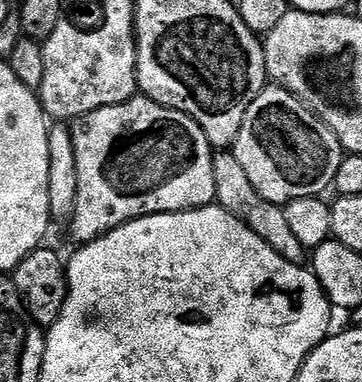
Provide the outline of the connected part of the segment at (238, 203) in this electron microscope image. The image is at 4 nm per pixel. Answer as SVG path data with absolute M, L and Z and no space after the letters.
M220 151L215 154L214 187L216 188L215 204L230 211L230 215L245 221L250 227L250 231L254 231L254 235L258 235L263 241L270 243L270 247L274 247L274 251L278 251L278 255L282 255L282 259L295 265L304 265L309 260L309 250L304 249L301 241L293 234L284 214L284 206L270 203L266 199L262 199L262 195L258 195L258 191L254 191L254 183L250 183L246 171L242 171L242 163L238 163L235 152Z

